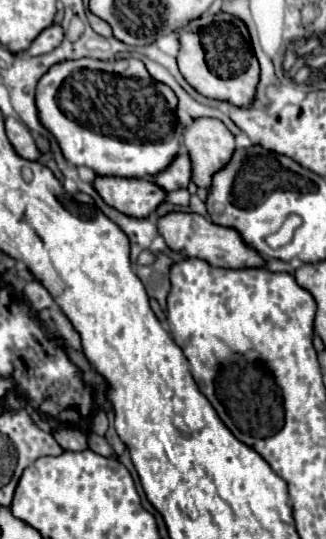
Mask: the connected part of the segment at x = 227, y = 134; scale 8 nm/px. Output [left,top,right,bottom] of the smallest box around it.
[183,117,235,187]

